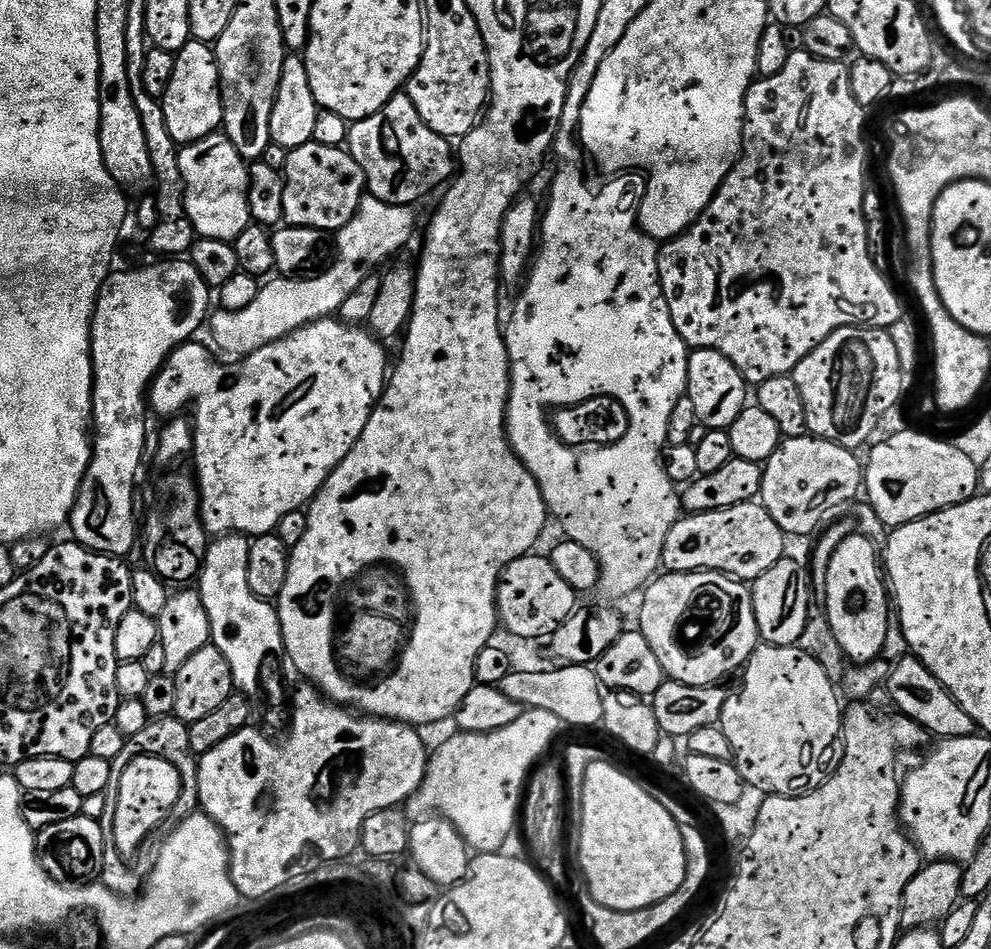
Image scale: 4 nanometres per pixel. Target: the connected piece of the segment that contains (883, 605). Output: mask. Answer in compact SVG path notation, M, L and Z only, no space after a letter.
M849 534L844 539L834 558L830 559L826 572L826 586L822 590L824 610L828 613L830 630L834 630L834 638L838 638L838 646L842 646L845 657L853 665L863 666L875 664L881 659L884 647L888 644L888 608L890 612L890 592L886 587L886 576L878 559L878 549L866 537Z

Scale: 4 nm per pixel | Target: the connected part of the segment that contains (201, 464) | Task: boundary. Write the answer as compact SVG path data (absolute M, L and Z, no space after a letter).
M339 318L313 320L311 324L294 330L289 336L282 337L278 342L270 342L270 346L262 346L262 350L258 350L254 354L243 357L239 362L233 363L236 365L229 372L226 365L215 364L210 357L204 356L203 346L196 343L183 344L181 348L175 348L168 355L167 362L161 366L160 373L152 381L150 389L151 411L155 415L157 412L158 415L164 416L163 418L173 418L179 417L184 412L183 408L187 404L193 404L196 407L196 418L194 417L196 472L194 471L194 479L200 490L200 517L209 537L239 534L255 538L275 533L278 522L282 522L282 518L286 518L286 514L299 512L312 503L313 498L318 494L318 490L326 482L326 478L330 478L330 474L340 465L342 458L346 458L346 454L350 454L354 442L358 442L362 430L366 430L366 422L370 418L372 409L375 408L380 400L380 395L384 392L386 372L383 372L382 369L343 368L340 364L336 364L331 368L328 364L320 364L320 360L326 359L328 352L376 352L382 345L381 341L371 331L360 326L345 324Z

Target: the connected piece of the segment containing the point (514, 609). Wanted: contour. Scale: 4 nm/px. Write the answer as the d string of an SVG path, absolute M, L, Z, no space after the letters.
M529 554L510 562L510 566L506 566L501 572L500 585L496 587L496 610L499 623L503 631L505 628L510 635L517 636L520 640L536 640L539 636L551 637L552 633L558 630L558 626L562 626L562 622L566 622L566 618L570 618L570 614L578 607L577 592L563 580L558 570L554 570L551 559L547 555L536 555Z

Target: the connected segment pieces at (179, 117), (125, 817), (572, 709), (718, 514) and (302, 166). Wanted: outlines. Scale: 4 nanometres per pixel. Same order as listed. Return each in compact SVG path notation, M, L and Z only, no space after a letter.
M191 39L175 57L174 78L170 78L170 86L166 86L162 103L166 130L170 130L170 138L174 138L176 145L183 146L206 138L223 125L224 100L220 96L220 71L213 45Z
M140 755L131 760L120 780L116 814L110 831L117 837L118 850L133 857L148 834L171 815L181 794L179 767L160 756Z
M561 665L554 670L513 670L498 686L511 701L524 708L546 710L558 717L563 725L601 725L604 719L604 692L589 665Z
M759 502L694 512L681 515L666 534L662 564L668 572L720 572L737 582L751 582L785 559L784 540L786 533Z
M310 143L291 149L283 170L286 198L284 207L284 224L317 228L329 234L339 232L358 210L366 194L366 185L362 166L354 162L352 155L343 147L322 146Z

